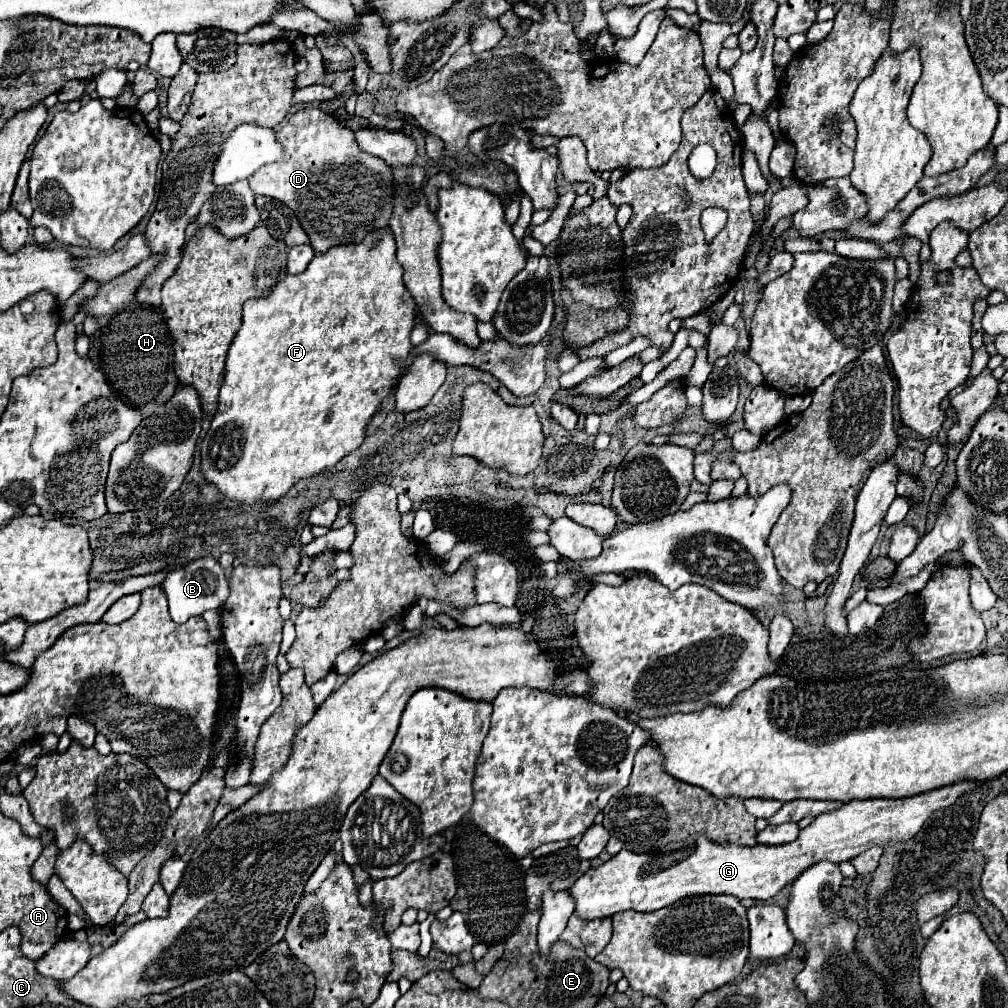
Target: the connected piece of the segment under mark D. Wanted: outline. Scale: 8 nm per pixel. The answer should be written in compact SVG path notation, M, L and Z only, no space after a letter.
M302 108L290 116L276 136L282 140L284 156L274 164L262 166L250 178L250 188L254 194L272 196L290 206L316 252L326 252L328 248L340 244L356 244L370 232L388 228L394 212L394 172L382 158L360 150L350 128L342 126L334 116L322 112L320 108Z

